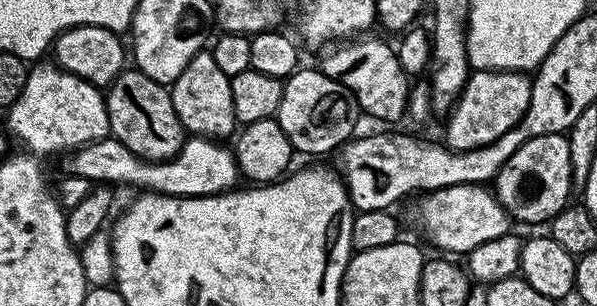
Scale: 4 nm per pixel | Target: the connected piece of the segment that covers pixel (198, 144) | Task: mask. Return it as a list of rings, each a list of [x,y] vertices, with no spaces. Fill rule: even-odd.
[[[107,136],[81,146],[66,160],[65,169],[69,173],[84,176],[84,180],[91,184],[135,186],[138,192],[167,194],[177,198],[206,198],[209,194],[225,194],[235,189],[240,182],[238,161],[234,159],[233,149],[213,138],[187,137],[175,158],[166,162],[149,162],[128,152],[120,140]]]

